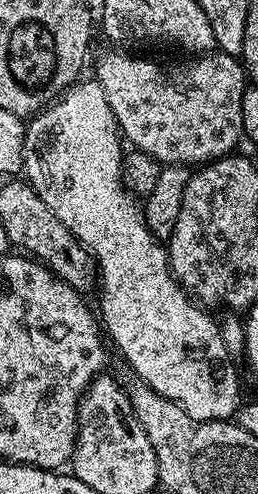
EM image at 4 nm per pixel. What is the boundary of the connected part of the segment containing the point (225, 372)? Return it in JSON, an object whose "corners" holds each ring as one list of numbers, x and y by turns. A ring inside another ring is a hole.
{"corners":[[84,80,76,81,75,85,64,90,56,101,44,106,38,114,30,119,23,139,26,161,29,163,29,166,35,169,36,176,43,181,44,187,42,186,41,190,43,197,48,200,59,198,56,202,53,202,53,209,55,215,61,220,61,224,65,224,65,228,69,228,69,232,73,232,73,236,90,249,95,259,95,265,97,267,97,295,99,294,100,310,98,310,98,313,101,315,101,326,105,331,106,337,110,339,110,341,111,338,115,341,116,346,119,348,120,352,123,353,124,360,129,362,132,368,139,373,136,375,138,375,142,381,147,382,149,386,156,390,161,396,165,396,169,400,173,400,177,403,189,416,193,416,193,420,197,420,198,422,221,422,232,419,241,405,241,399,239,399,239,374,235,371,233,357,225,348,222,332,220,330,220,323,216,321,216,319,211,319,210,316,207,315,210,313,208,313,202,305,192,301,187,291,180,286,178,280,171,274,171,266,167,262,167,247,160,241,157,235,147,227,147,223,143,221,140,203,138,201,136,203,134,202,136,199,133,197,132,191,128,189,126,192,119,192,119,194,123,194,123,196,119,196,119,194,117,194,117,188,121,188,122,186,111,181,108,171,103,172,104,168,113,170,116,166,116,160,111,155,114,153,114,150,121,145,121,134,119,130,113,129,102,116,104,108,101,107,100,101,106,96,105,92,99,87,99,83,94,80,88,80,88,82,83,81]]}

